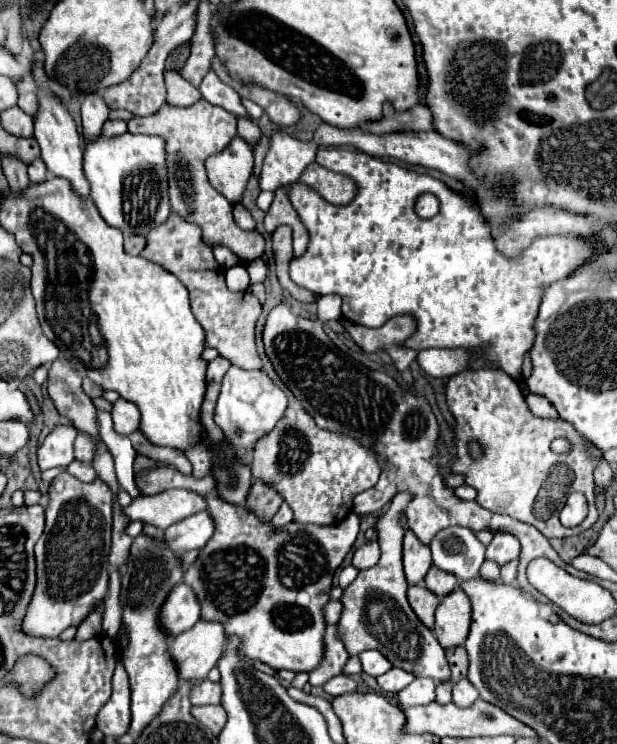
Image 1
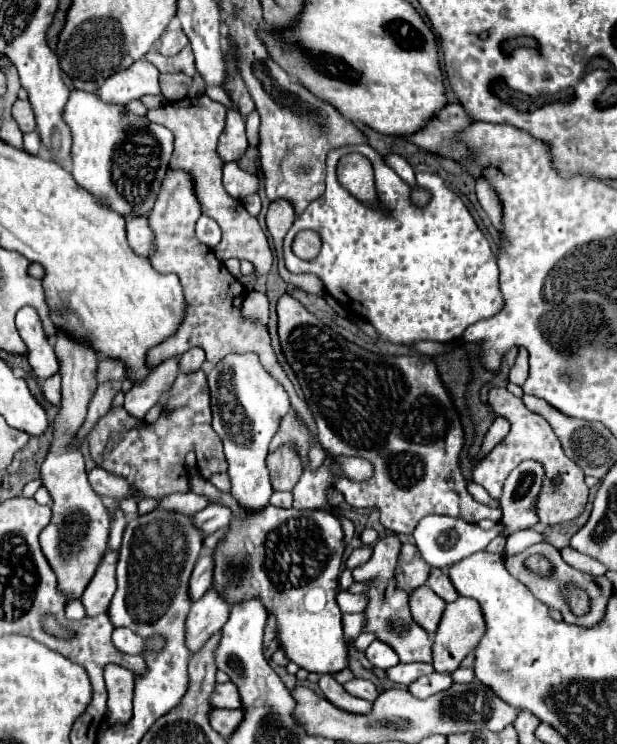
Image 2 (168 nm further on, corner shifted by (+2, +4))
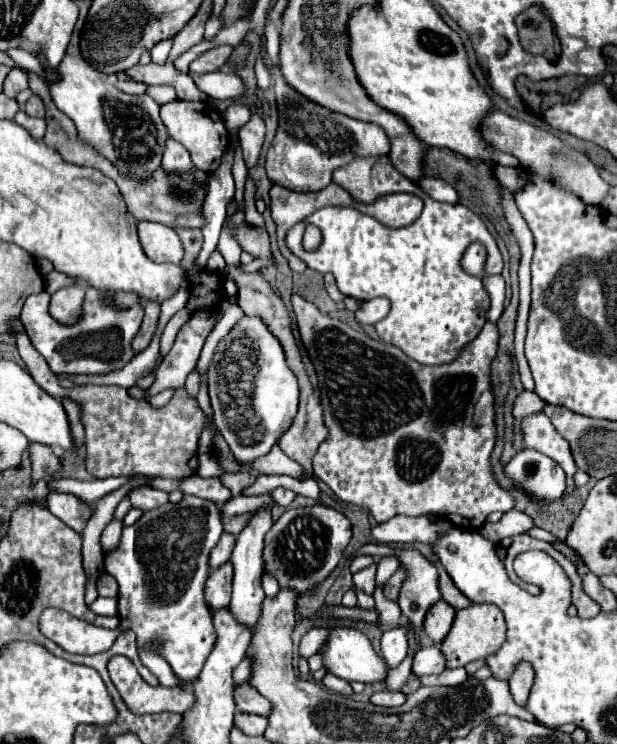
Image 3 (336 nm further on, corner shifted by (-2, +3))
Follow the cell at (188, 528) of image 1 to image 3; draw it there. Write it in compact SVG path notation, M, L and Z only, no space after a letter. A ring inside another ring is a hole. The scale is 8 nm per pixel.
M257 495L257 497L231 497L227 503L223 503L219 507L223 519L231 519L231 517L237 517L237 515L243 515L243 513L251 513L255 511L257 507L265 505L265 503L273 503L271 495Z

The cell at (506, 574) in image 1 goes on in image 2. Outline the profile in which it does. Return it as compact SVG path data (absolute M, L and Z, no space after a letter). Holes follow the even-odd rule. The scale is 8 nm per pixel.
M527 528L527 530L517 530L517 532L513 532L509 538L507 538L507 546L505 546L505 558L507 556L511 556L511 554L517 554L517 552L521 552L521 550L525 550L527 546L533 546L533 544L537 544L537 542L543 542L545 540L545 536L543 534L539 534L539 532L535 532L535 530L531 530L531 528Z

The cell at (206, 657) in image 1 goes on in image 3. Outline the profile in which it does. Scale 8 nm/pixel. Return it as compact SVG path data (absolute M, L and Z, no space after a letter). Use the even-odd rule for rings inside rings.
M225 563L219 569L211 571L207 583L205 583L205 599L209 609L221 611L223 607L229 607L231 601L231 579L233 579L233 565Z

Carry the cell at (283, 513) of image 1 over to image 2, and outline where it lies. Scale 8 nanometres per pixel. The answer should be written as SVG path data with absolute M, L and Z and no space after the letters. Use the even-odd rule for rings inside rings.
M273 492L271 504L279 506L279 508L289 508L293 504L293 496L291 496L291 492Z

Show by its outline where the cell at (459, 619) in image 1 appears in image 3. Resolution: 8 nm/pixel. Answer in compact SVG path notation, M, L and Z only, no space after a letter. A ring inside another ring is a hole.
M471 605L471 607L459 609L455 615L455 623L451 625L451 631L447 633L443 643L439 643L447 669L463 667L475 659L485 659L487 655L497 651L499 645L505 641L505 631L507 627L505 627L503 613L495 605Z

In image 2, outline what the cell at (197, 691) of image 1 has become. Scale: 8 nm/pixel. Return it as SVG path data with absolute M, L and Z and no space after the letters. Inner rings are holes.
M233 682L217 684L211 700L215 702L217 708L241 708L241 696L239 696L239 690Z

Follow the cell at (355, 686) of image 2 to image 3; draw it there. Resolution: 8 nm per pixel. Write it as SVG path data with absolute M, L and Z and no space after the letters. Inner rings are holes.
M379 691L371 695L371 703L373 705L383 705L383 707L397 707L405 701L405 695L399 691Z

